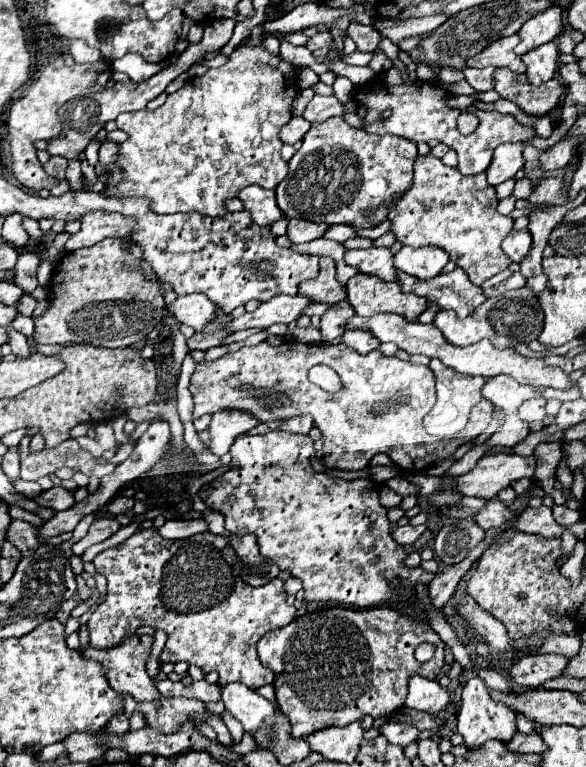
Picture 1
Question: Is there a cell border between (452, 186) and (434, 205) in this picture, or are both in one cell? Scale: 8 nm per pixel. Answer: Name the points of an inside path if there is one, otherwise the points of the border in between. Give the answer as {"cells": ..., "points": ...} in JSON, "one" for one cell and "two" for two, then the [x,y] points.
{"cells":"one","points":[[438,200]]}

